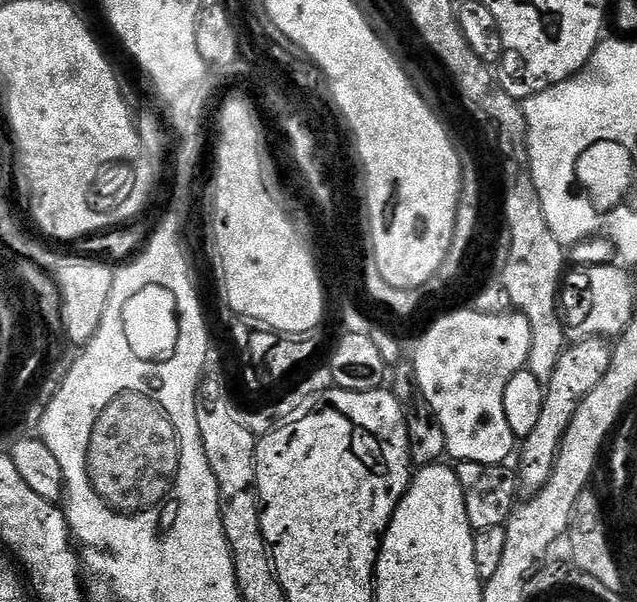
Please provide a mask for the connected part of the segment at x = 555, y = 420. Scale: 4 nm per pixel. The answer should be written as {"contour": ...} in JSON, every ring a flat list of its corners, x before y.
{"contour":[[582,337,579,340,579,343,571,342,556,361,552,377,544,383,544,409,540,409,536,429,532,429,532,433,528,433,528,437,521,440,516,474,523,492,533,493,542,490,548,477,552,477,562,438,572,425,572,417,576,417,576,409,580,409,580,401,584,401,584,397,588,397,588,393,592,393,592,389,596,389,596,385,604,381,604,373,608,373,608,365,614,356,611,344,602,337]]}

